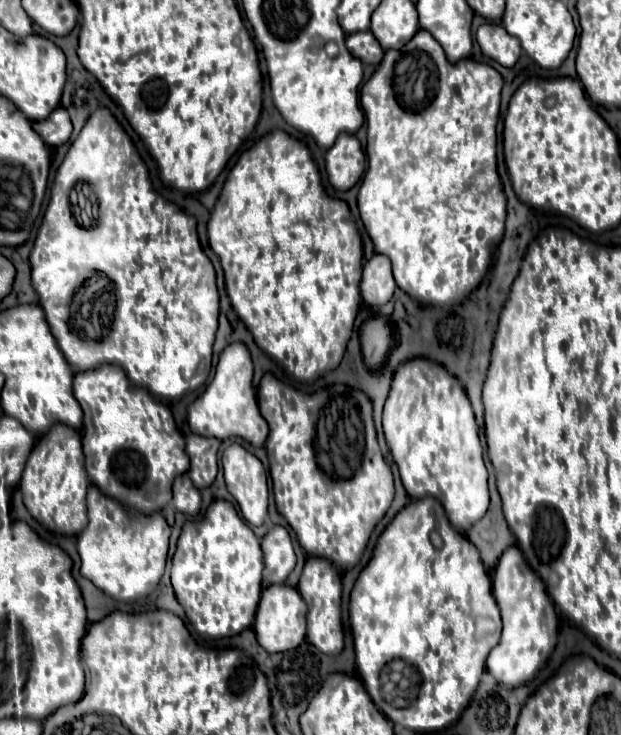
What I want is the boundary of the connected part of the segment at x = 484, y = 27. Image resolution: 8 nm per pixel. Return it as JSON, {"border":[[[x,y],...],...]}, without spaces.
{"border":[[[482,23],[476,31],[476,41],[484,55],[496,59],[506,67],[512,67],[520,55],[518,39],[506,33],[506,29],[500,23]]]}

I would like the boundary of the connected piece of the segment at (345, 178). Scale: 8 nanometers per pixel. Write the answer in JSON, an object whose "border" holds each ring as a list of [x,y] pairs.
{"border":[[[340,133],[334,145],[326,151],[326,173],[334,189],[350,189],[366,169],[364,151],[356,135]]]}

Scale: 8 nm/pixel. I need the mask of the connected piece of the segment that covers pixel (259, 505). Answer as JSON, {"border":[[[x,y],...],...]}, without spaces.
{"border":[[[232,443],[222,451],[222,469],[226,487],[244,519],[250,525],[262,525],[268,513],[268,479],[260,459],[242,445]]]}

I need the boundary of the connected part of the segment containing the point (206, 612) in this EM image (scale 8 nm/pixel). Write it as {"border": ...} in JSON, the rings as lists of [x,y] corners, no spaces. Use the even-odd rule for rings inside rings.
{"border":[[[216,499],[204,517],[184,523],[172,561],[172,587],[192,627],[206,637],[230,637],[250,627],[262,591],[264,553],[230,501]]]}

